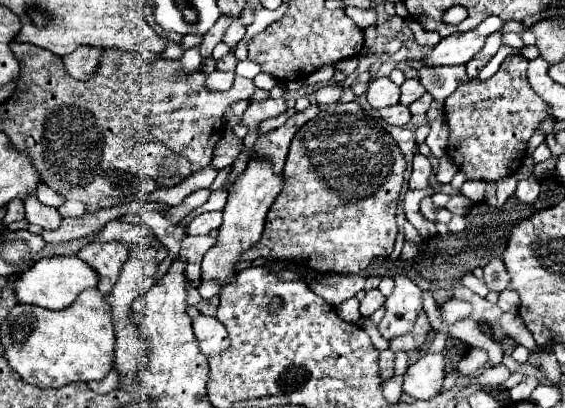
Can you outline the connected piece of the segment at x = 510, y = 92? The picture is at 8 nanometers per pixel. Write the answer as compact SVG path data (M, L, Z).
M509 55L499 71L487 79L473 79L461 83L453 95L445 99L445 119L449 125L449 155L459 165L459 169L471 181L499 181L503 177L515 175L525 159L525 149L529 137L537 131L539 123L549 117L549 109L541 101L541 97L527 83L527 59L523 55Z

